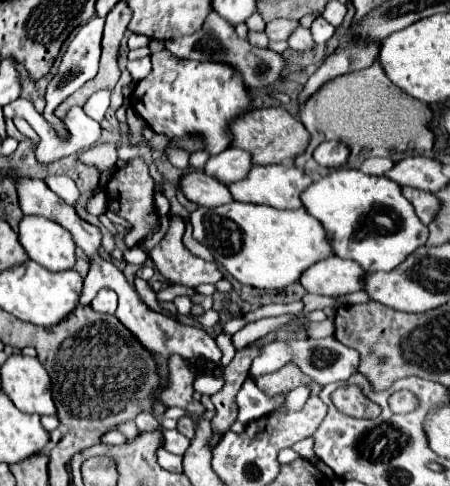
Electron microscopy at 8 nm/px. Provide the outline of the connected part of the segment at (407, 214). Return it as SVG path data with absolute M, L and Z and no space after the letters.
M338 168L306 188L302 204L328 230L334 254L356 260L366 272L396 268L428 240L428 228L406 202L402 188L386 176L378 178L354 168Z

